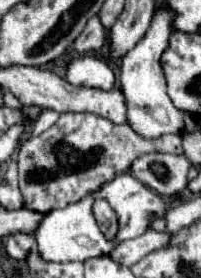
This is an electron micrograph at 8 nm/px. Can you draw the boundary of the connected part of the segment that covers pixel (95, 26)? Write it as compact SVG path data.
M93 17L87 27L83 29L83 33L75 39L75 51L77 53L89 53L89 51L97 51L103 47L107 39L107 31L105 27L101 25L101 19L99 17Z

